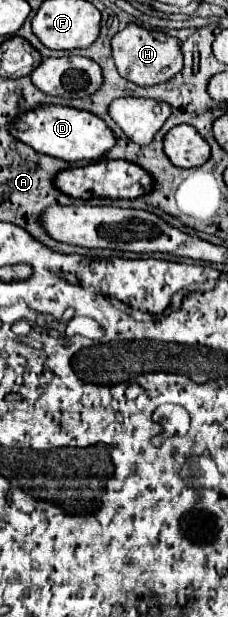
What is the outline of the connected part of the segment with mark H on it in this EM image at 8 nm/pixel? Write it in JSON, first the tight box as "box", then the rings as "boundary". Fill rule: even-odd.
{"box":[112,24,182,86],"boundary":[[[128,24],[112,38],[112,56],[120,76],[138,86],[156,86],[174,78],[182,70],[180,42],[166,32],[146,30],[138,24]]]}

